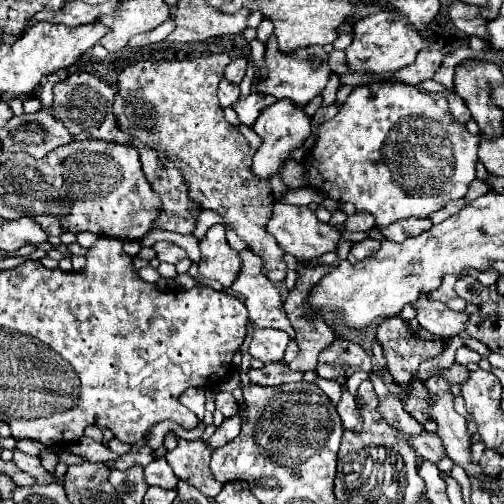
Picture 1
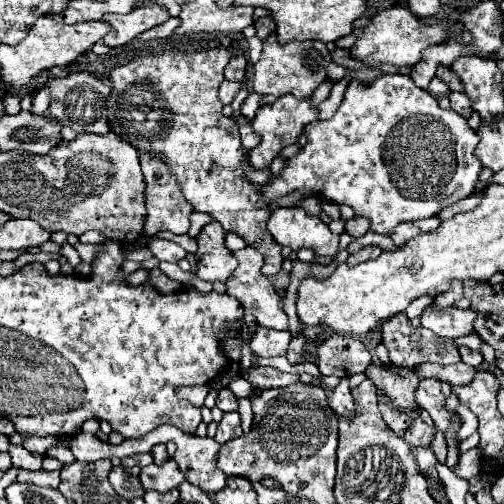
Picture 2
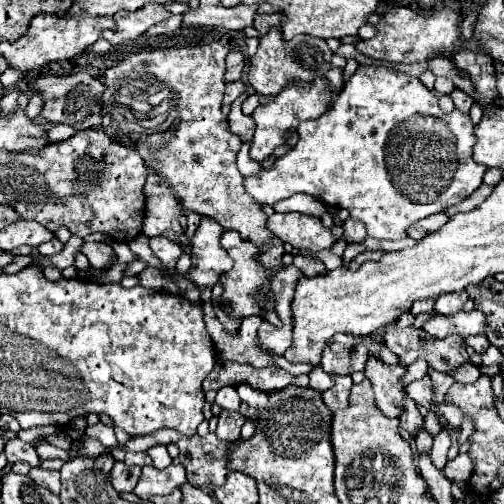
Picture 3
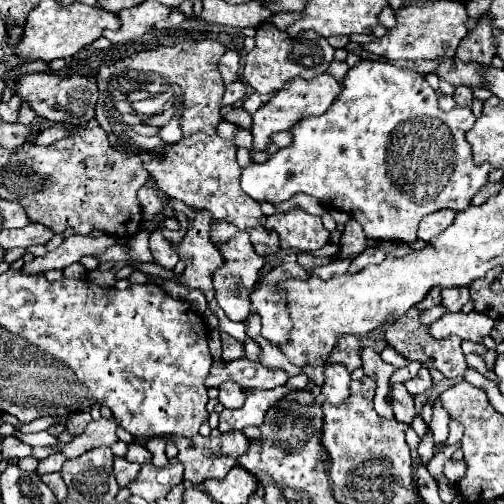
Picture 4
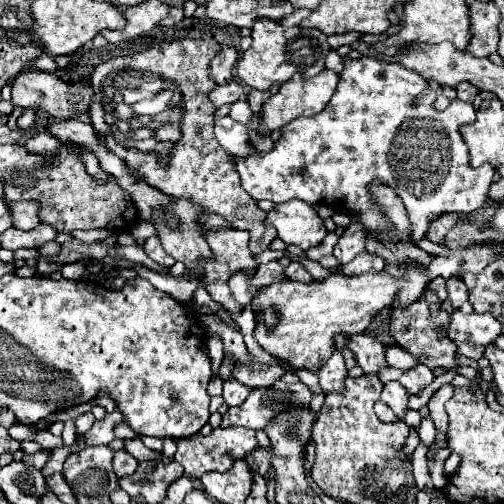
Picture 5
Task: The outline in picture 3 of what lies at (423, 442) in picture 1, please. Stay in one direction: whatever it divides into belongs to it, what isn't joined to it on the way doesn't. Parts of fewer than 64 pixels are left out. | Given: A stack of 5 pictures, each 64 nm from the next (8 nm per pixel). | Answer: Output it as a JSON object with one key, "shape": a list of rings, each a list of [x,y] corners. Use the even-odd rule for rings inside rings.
{"shape":[[[404,396],[404,410],[402,410],[402,414],[398,416],[398,420],[400,420],[400,426],[402,426],[404,430],[412,432],[412,434],[416,434],[416,430],[418,430],[418,428],[422,426],[422,422],[424,422],[424,418],[420,416],[416,404],[414,404],[408,396]]]}

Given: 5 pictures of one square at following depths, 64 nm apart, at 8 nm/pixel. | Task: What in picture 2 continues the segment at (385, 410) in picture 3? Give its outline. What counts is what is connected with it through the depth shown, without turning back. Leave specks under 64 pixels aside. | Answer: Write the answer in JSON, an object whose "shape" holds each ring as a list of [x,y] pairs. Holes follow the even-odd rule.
{"shape":[[[370,364],[368,372],[364,372],[366,378],[374,382],[378,390],[382,390],[388,396],[390,408],[394,412],[404,412],[408,416],[414,416],[412,410],[416,410],[414,402],[414,390],[420,378],[414,374],[414,370],[404,370],[396,372],[396,368],[388,368],[382,364]]]}

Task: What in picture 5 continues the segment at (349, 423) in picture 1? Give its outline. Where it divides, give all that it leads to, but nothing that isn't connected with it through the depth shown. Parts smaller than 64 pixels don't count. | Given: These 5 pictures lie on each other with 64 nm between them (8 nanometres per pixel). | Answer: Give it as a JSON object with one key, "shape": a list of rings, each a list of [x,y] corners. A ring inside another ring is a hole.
{"shape":[[[334,350],[334,354],[330,356],[330,360],[316,372],[318,378],[320,378],[320,388],[324,390],[324,394],[330,394],[330,392],[340,392],[344,386],[342,386],[342,380],[346,378],[348,370],[344,366],[344,358],[338,350]]]}

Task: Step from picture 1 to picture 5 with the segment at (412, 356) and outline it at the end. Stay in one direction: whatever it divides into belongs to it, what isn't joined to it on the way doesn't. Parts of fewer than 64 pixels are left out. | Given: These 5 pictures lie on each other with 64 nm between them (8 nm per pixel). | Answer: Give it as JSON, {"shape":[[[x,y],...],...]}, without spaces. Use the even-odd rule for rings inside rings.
{"shape":[[[426,288],[422,292],[422,298],[416,300],[416,304],[410,304],[408,308],[400,308],[400,304],[392,306],[392,324],[390,324],[390,334],[394,336],[396,344],[402,346],[404,350],[408,350],[410,354],[418,356],[420,362],[424,366],[428,366],[430,370],[434,368],[446,368],[446,370],[460,370],[460,374],[470,380],[474,380],[478,372],[472,367],[456,366],[454,364],[454,356],[456,356],[456,344],[448,340],[444,328],[448,328],[448,320],[450,314],[446,310],[442,310],[442,302],[436,296],[436,292],[432,292],[430,288]]]}

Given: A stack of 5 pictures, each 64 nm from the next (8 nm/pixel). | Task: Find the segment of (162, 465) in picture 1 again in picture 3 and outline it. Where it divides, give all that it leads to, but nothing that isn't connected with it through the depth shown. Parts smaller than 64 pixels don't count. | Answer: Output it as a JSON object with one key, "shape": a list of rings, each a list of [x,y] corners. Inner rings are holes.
{"shape":[[[170,464],[164,470],[158,470],[154,466],[144,466],[142,476],[134,488],[134,494],[142,500],[148,500],[150,496],[166,496],[174,488],[182,486],[186,482],[182,464]]]}

